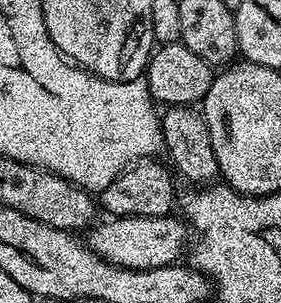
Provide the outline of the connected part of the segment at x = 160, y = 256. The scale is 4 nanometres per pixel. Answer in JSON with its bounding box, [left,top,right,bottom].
[85,214,189,271]

